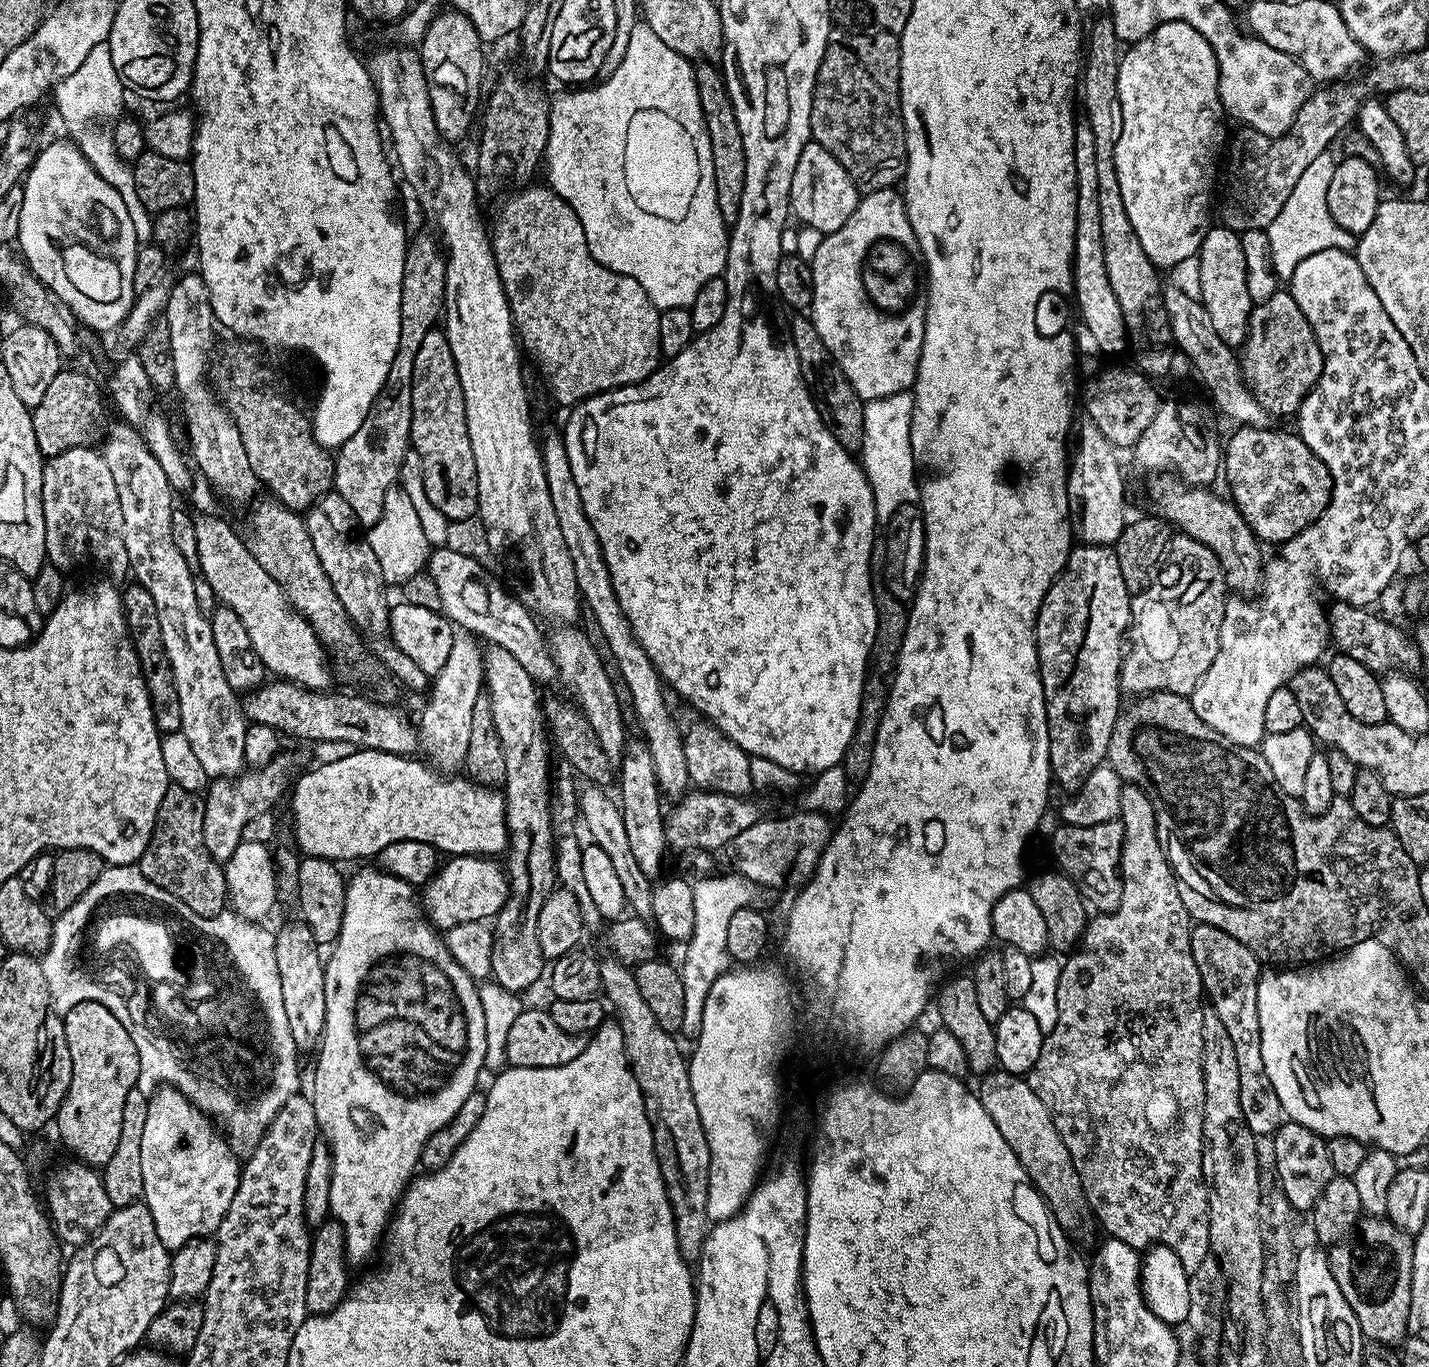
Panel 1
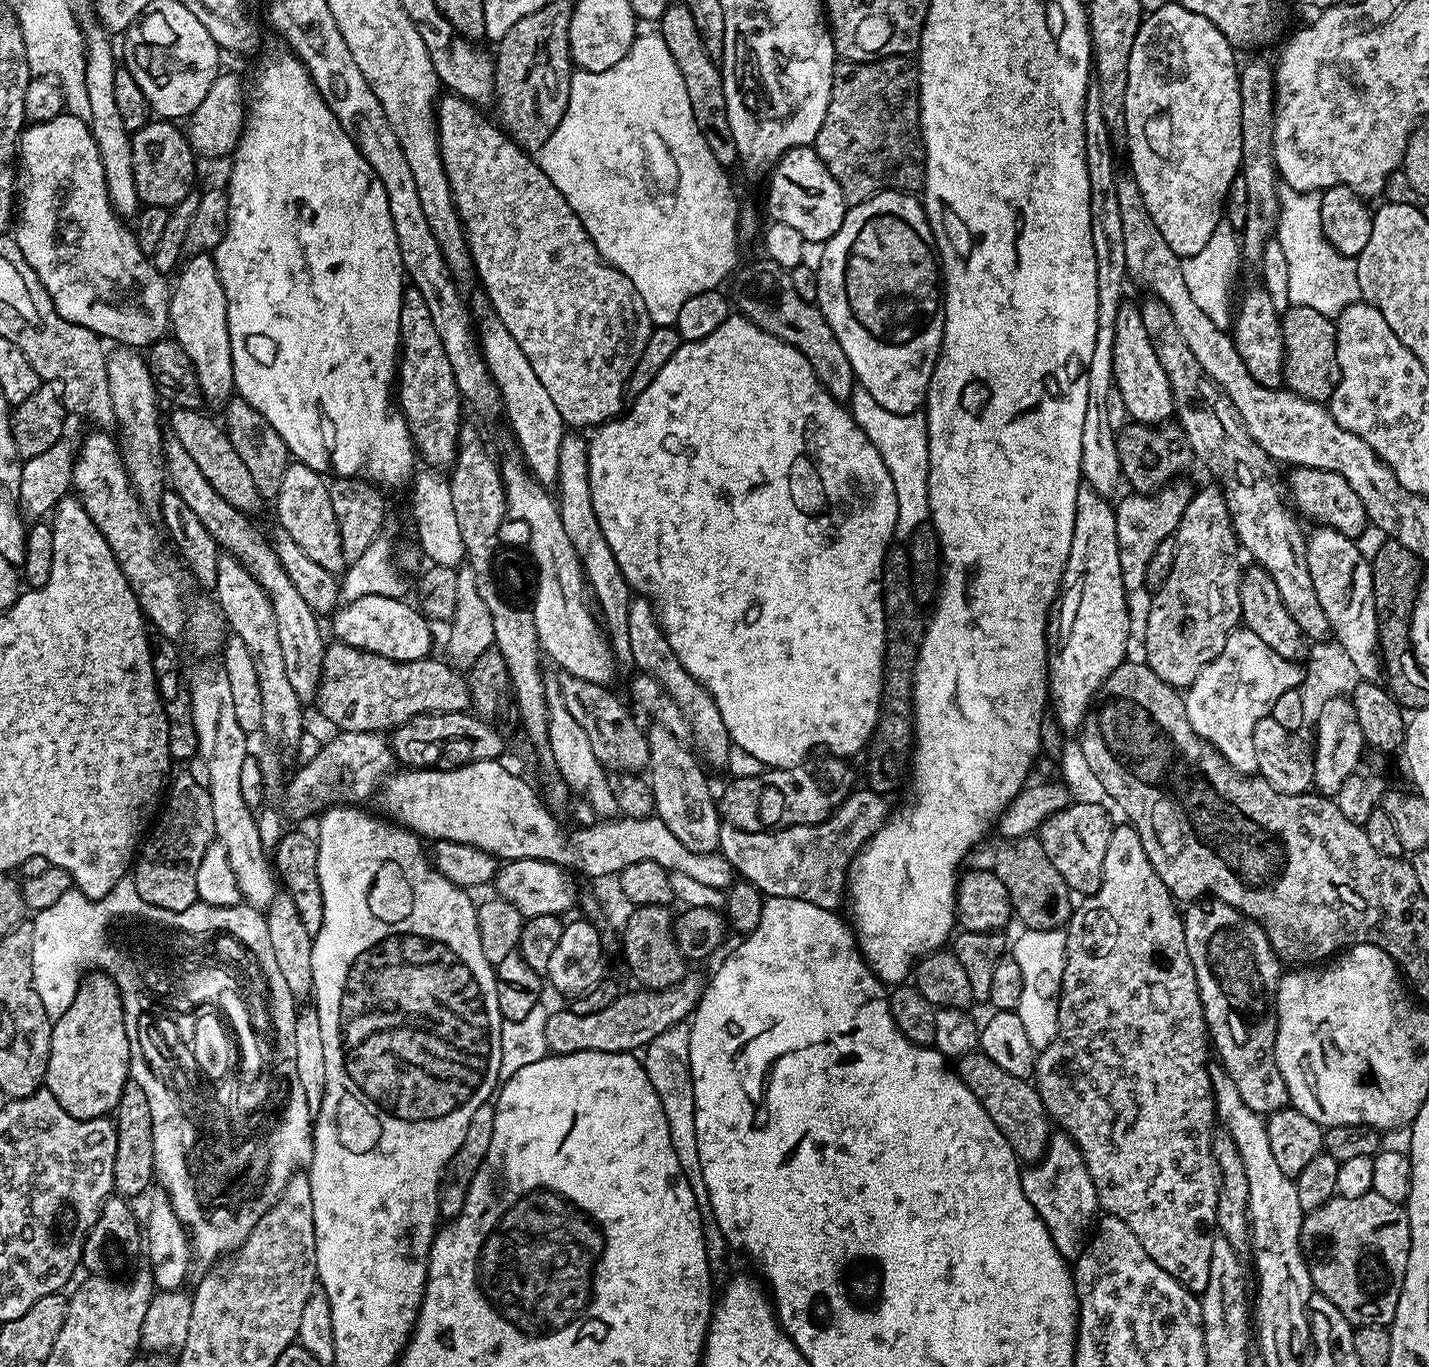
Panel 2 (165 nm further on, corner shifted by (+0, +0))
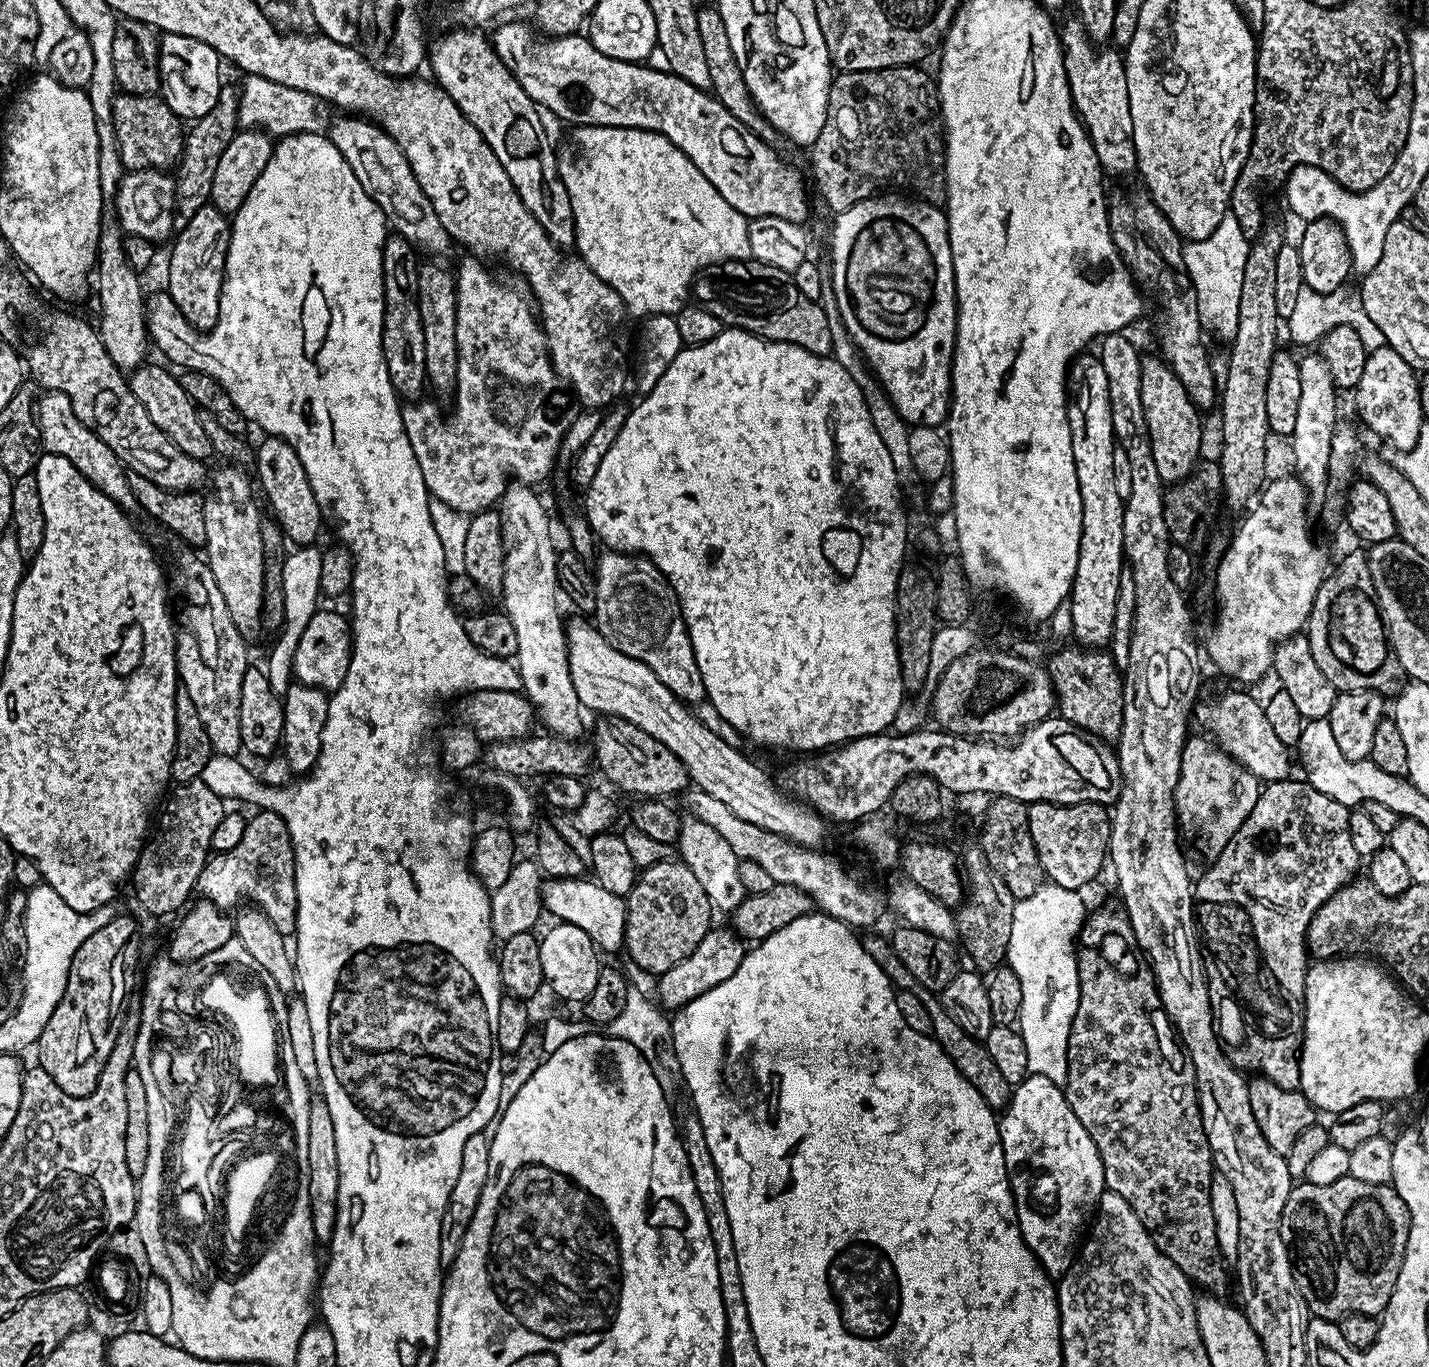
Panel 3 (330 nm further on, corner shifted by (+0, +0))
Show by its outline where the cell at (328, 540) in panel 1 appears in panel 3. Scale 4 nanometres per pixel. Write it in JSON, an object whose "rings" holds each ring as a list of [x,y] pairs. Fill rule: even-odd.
{"rings":[[[265,435],[260,448],[254,452],[255,479],[258,488],[268,495],[268,504],[272,507],[271,515],[274,517],[280,529],[289,541],[293,540],[296,546],[312,546],[317,543],[316,535],[320,532],[320,512],[322,506],[318,498],[314,498],[314,490],[310,490],[310,478],[302,466],[302,458],[290,446],[278,436]],[[260,479],[260,484],[259,480]]]}

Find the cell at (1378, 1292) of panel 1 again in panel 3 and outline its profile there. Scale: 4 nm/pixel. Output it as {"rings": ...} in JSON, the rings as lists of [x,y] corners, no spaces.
{"rings":[[[1347,1175],[1326,1185],[1297,1183],[1286,1198],[1286,1206],[1282,1206],[1280,1233],[1292,1257],[1294,1282],[1313,1317],[1333,1322],[1352,1312],[1379,1317],[1390,1302],[1390,1294],[1394,1294],[1402,1270],[1410,1214],[1391,1184],[1358,1182],[1358,1178]]]}

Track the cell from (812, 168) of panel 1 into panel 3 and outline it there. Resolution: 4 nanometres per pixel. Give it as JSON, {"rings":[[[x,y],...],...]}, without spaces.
{"rings":[[[504,24],[496,33],[491,33],[492,47],[505,66],[512,69],[518,78],[522,90],[545,113],[553,112],[560,120],[571,126],[610,126],[611,128],[641,128],[647,132],[660,132],[674,142],[706,174],[706,182],[738,210],[738,214],[749,218],[769,216],[789,220],[790,223],[803,225],[808,216],[808,188],[800,177],[800,172],[792,164],[787,164],[768,144],[746,127],[722,102],[712,95],[711,91],[690,86],[682,78],[663,72],[640,62],[619,60],[602,54],[594,47],[587,35],[553,36],[541,38],[534,31],[533,25]]]}

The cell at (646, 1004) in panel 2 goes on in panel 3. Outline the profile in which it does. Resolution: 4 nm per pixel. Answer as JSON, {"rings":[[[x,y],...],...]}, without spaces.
{"rings":[[[713,927],[712,931],[706,934],[706,938],[698,942],[694,954],[678,962],[678,966],[663,972],[655,981],[656,992],[661,1000],[659,1003],[665,1009],[679,1010],[694,998],[706,994],[706,990],[714,990],[714,986],[722,986],[722,982],[726,982],[726,978],[730,978],[730,974],[734,974],[734,970],[742,966],[745,951],[746,941],[737,932],[732,931],[731,927]]]}

